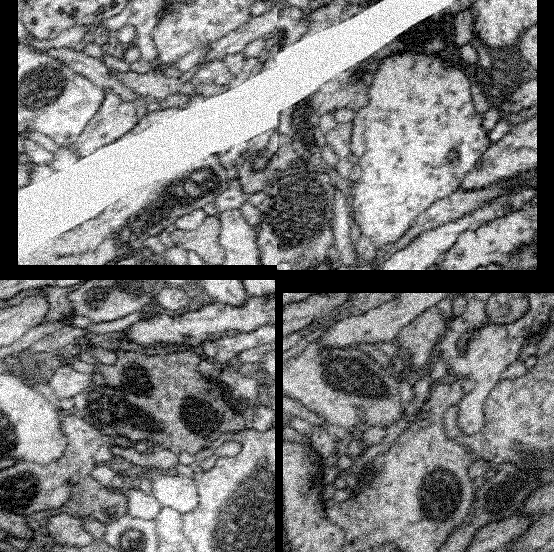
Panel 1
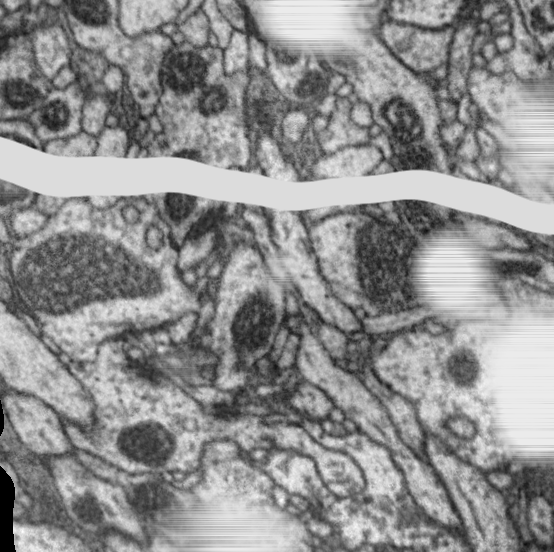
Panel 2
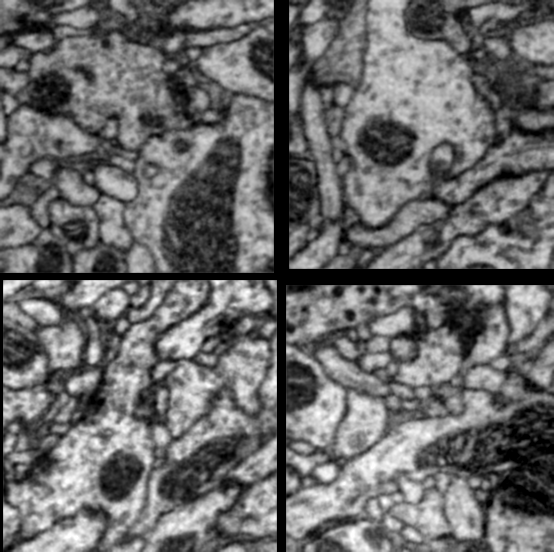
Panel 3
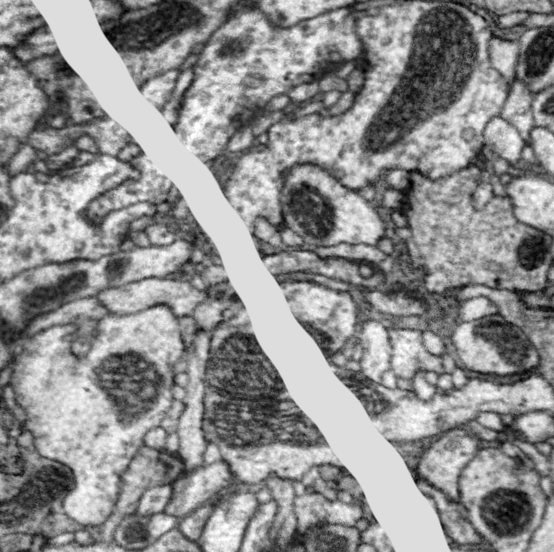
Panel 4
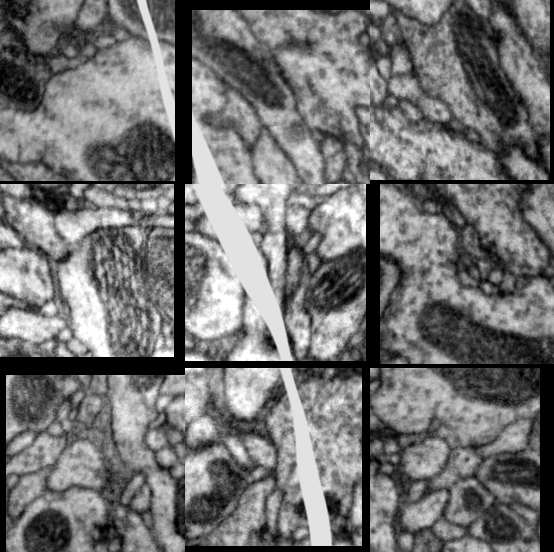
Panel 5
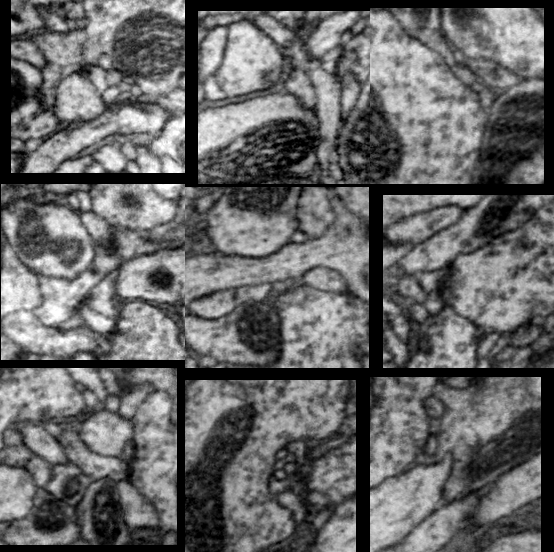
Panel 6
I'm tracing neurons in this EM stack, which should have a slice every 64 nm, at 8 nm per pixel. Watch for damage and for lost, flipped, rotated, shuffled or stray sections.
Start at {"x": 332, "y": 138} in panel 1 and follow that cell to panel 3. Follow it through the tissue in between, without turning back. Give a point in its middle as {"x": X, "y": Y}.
{"x": 335, "y": 117}

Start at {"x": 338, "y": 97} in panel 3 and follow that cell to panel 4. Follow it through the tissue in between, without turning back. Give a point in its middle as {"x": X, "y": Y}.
{"x": 155, "y": 438}

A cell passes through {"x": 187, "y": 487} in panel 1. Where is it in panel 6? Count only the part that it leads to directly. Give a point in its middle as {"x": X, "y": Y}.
{"x": 105, "y": 433}

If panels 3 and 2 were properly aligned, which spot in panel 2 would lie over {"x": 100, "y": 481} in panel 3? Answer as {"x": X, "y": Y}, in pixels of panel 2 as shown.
{"x": 142, "y": 429}

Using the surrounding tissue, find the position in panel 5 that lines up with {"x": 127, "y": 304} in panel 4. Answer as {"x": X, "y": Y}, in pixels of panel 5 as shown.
{"x": 259, "y": 152}

